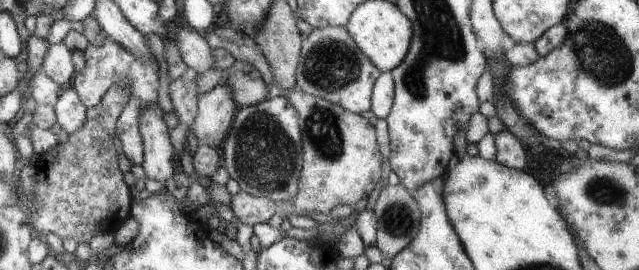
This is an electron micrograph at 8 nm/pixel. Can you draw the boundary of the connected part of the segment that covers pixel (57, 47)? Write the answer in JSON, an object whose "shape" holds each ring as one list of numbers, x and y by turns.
{"shape":[[63,42,50,44,41,64,41,69,62,87,70,86,78,75,71,60,72,53,72,50]]}

